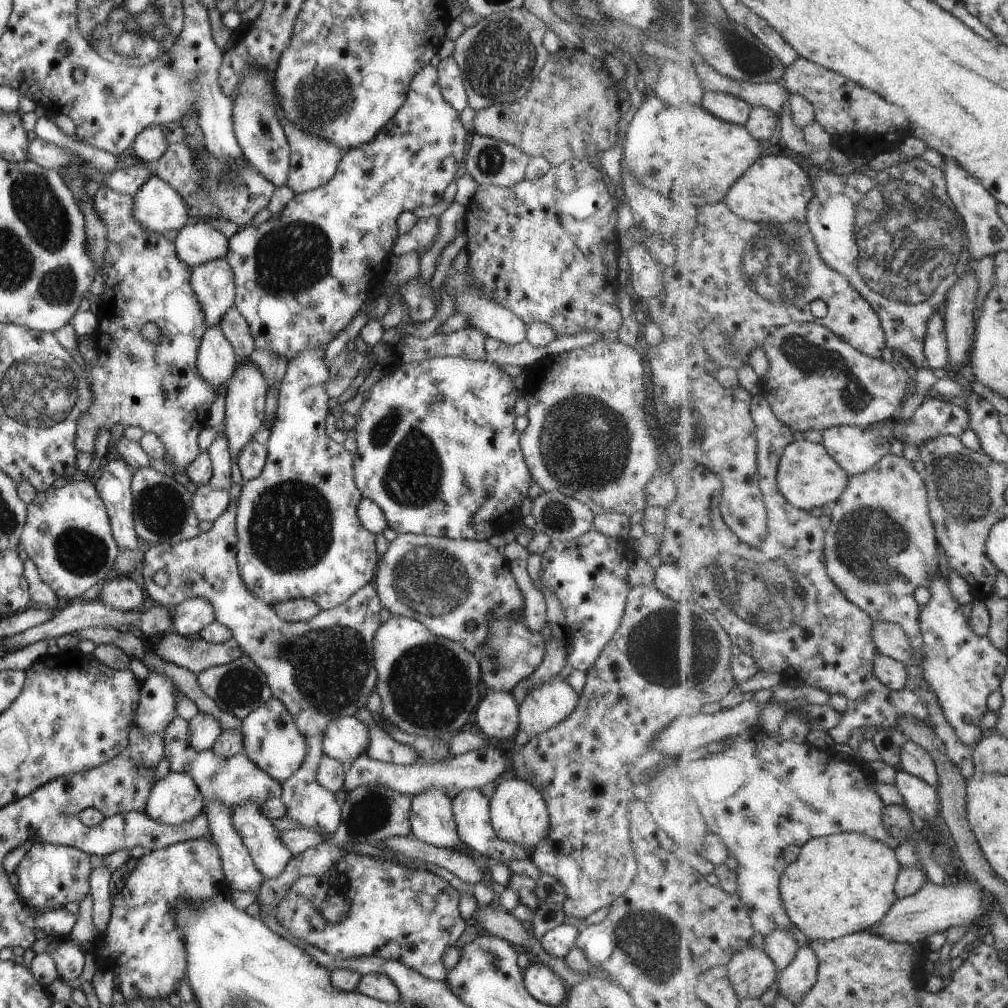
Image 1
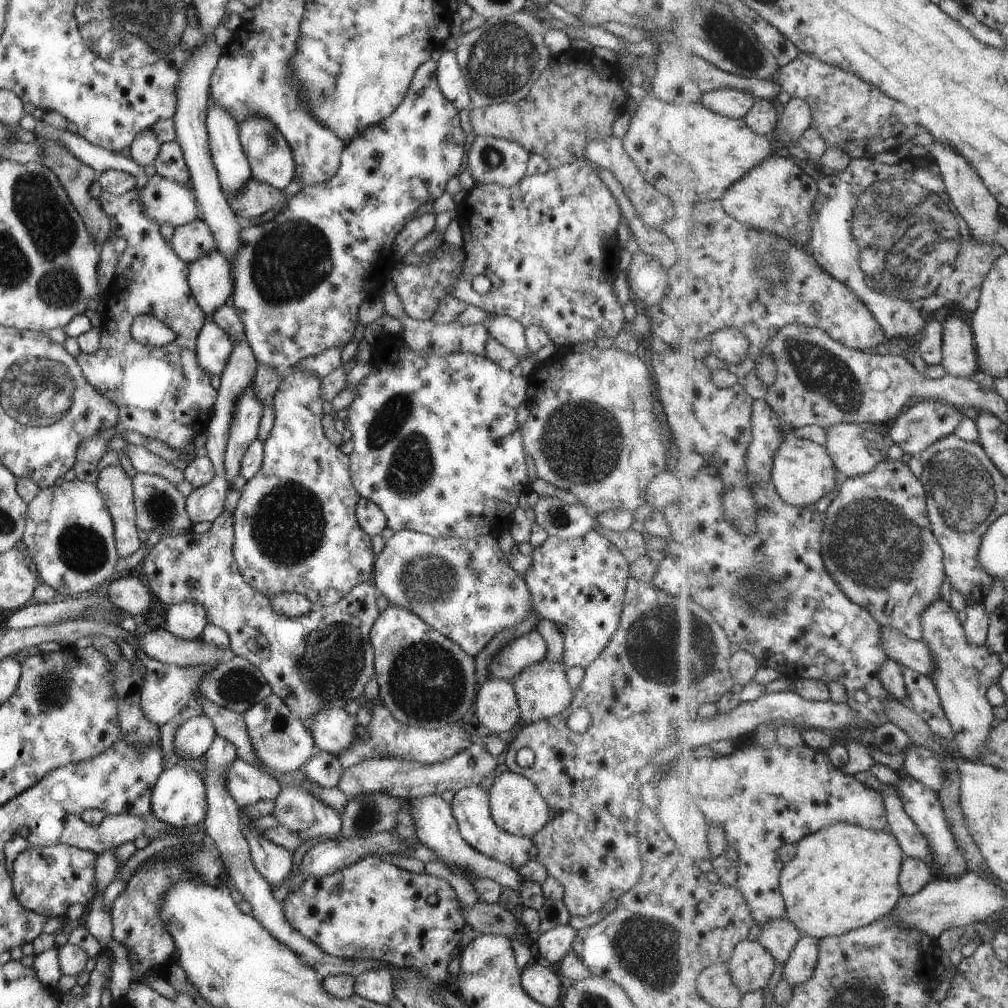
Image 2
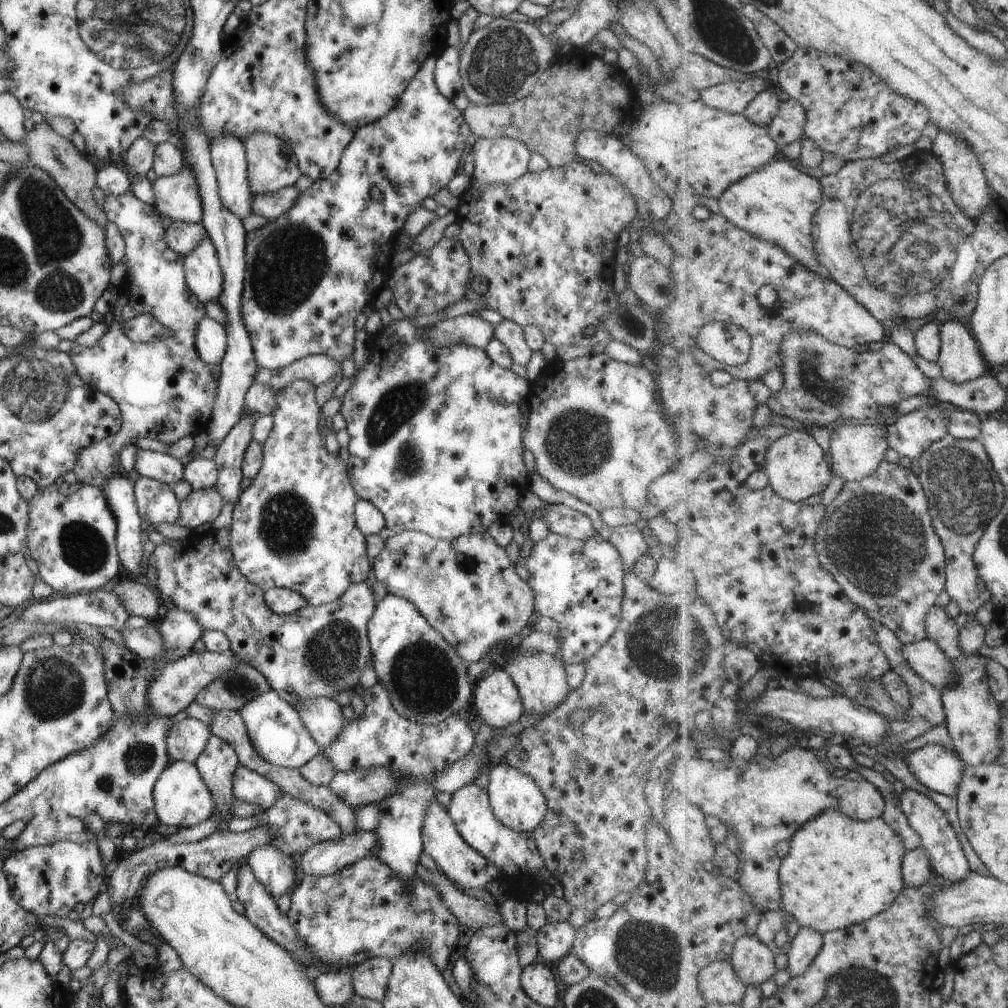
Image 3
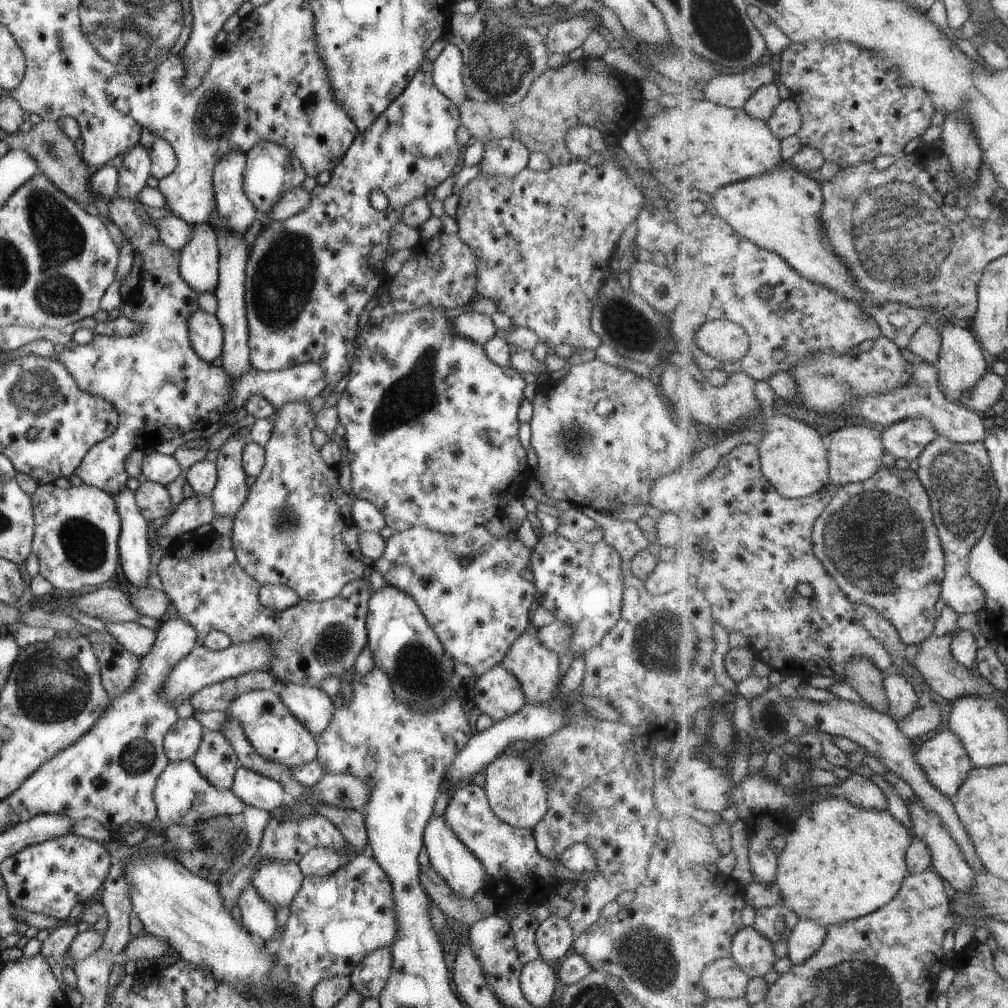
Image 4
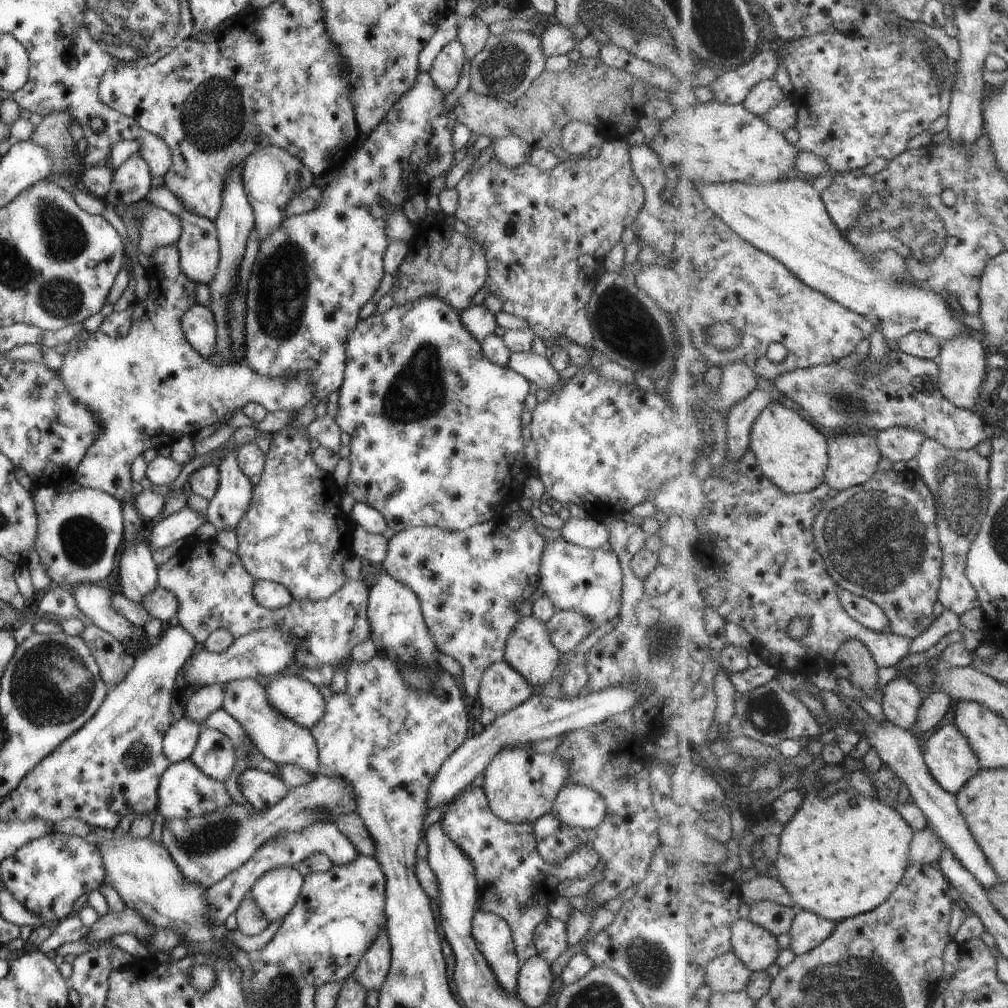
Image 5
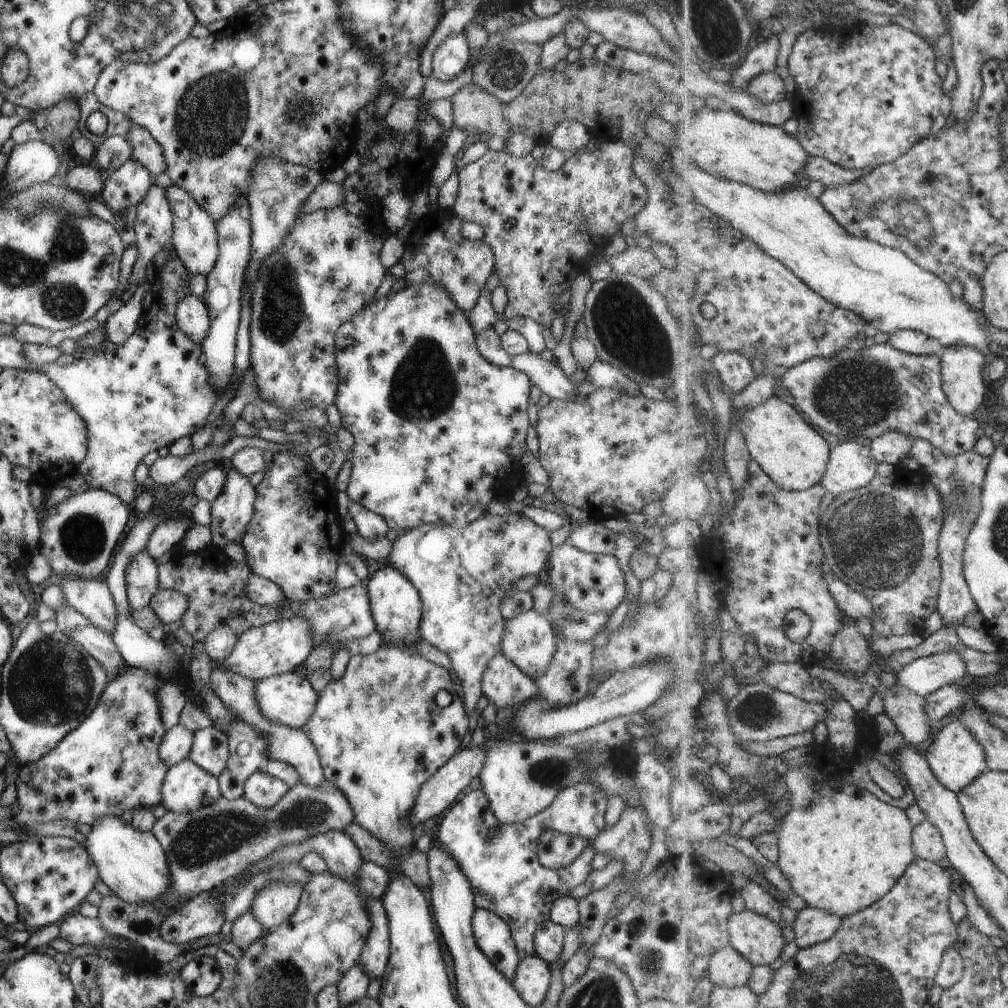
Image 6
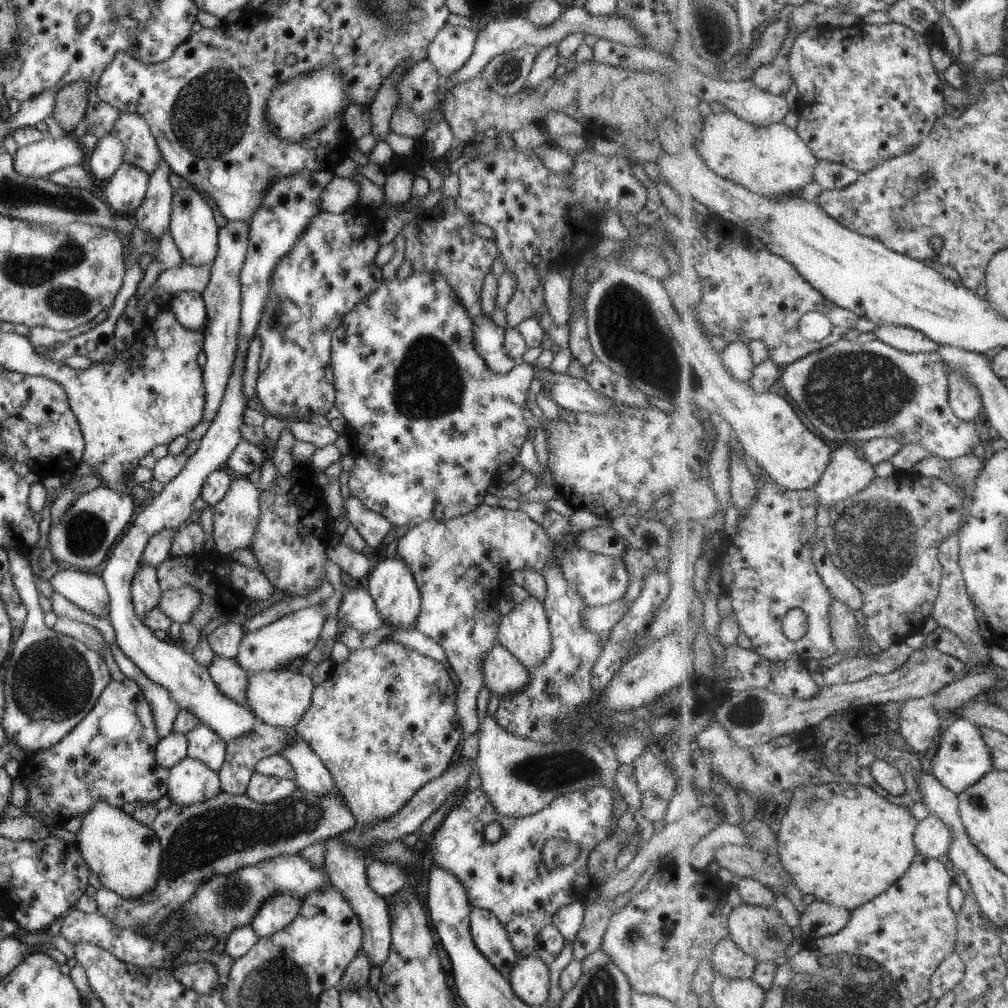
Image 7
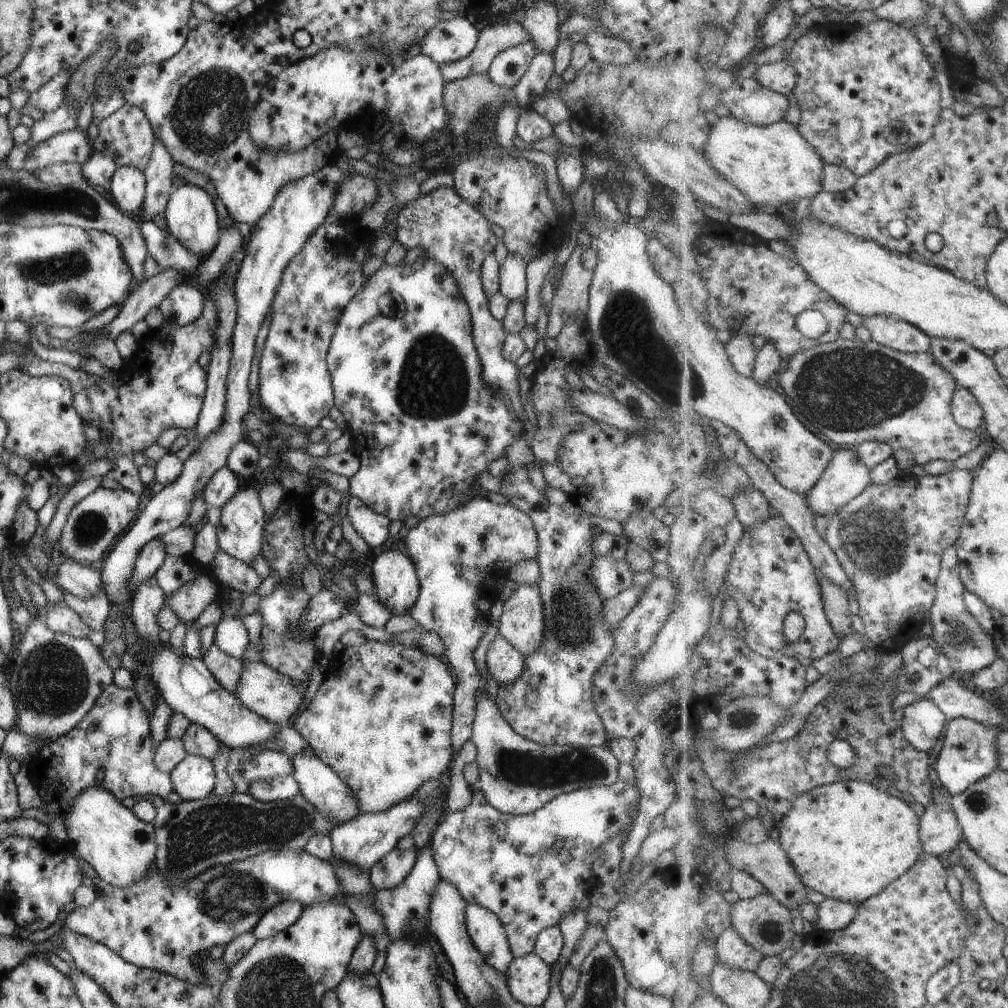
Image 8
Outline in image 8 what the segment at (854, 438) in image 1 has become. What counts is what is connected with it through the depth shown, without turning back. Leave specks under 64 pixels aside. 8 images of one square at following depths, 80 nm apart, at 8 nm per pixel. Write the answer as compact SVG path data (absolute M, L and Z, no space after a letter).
M844 449L835 453L823 478L814 490L805 495L806 502L815 516L830 517L837 514L843 506L858 498L871 485L871 471L861 460L854 449Z

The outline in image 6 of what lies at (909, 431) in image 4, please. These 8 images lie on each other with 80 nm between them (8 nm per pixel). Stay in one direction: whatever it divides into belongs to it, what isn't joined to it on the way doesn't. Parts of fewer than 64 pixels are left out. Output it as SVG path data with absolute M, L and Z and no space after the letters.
M889 432L869 440L871 454L878 463L888 463L898 468L909 458L914 441L901 432Z

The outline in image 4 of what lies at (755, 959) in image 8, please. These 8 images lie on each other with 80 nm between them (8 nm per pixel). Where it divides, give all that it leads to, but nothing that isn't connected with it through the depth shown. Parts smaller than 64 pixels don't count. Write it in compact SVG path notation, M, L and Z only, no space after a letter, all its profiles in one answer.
M733 958L720 959L706 967L703 987L708 999L733 999L746 996L751 978Z

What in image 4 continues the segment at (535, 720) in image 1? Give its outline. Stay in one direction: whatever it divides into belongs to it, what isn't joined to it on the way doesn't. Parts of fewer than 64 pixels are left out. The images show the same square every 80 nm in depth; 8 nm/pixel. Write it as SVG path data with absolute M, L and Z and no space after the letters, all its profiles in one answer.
M528 623L527 627L511 646L507 648L507 653L502 659L500 666L504 670L509 670L517 680L519 686L523 690L523 697L526 704L539 704L539 702L547 702L547 700L555 700L555 688L559 685L559 656L551 650L547 650L539 640L537 640L537 628L533 624Z

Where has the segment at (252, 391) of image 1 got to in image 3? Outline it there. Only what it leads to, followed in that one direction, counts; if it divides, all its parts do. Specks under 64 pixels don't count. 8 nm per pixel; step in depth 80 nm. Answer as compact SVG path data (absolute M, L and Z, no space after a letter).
M243 408L241 418L235 422L235 426L227 432L223 442L216 447L212 462L216 465L217 477L214 485L215 492L221 496L223 504L233 504L241 496L240 481L242 457L247 444L251 442L253 418Z

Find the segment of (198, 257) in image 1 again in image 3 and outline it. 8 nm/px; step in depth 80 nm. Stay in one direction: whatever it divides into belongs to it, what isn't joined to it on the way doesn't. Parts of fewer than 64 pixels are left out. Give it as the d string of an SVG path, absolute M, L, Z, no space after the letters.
M171 221L167 230L164 230L164 238L168 248L181 257L189 254L199 244L199 240L203 236L206 236L206 233L200 223L184 224L183 222Z

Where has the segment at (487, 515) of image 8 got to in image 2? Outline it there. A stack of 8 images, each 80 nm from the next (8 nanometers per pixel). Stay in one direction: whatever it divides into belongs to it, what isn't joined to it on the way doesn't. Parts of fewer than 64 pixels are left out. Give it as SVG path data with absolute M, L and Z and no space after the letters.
M403 529L394 532L384 542L381 552L374 558L372 572L374 587L391 605L416 614L470 657L477 655L495 633L519 624L532 610L531 593L525 581L509 566L507 555L489 535L468 539L433 538L425 533Z

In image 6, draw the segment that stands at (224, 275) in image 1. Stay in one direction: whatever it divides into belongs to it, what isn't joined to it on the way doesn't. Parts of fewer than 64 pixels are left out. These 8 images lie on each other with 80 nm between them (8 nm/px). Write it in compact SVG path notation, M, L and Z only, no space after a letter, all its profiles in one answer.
M175 185L166 188L165 196L170 204L173 217L172 235L168 245L173 248L174 253L180 258L185 271L191 275L203 275L205 277L213 268L218 255L216 221L194 201L189 193Z

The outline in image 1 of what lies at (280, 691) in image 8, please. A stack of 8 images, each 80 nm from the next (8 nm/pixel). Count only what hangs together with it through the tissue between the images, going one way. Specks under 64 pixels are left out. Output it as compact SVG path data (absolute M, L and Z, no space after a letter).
M337 717L327 723L321 748L325 755L342 762L345 770L361 754L369 742L368 730L355 717Z

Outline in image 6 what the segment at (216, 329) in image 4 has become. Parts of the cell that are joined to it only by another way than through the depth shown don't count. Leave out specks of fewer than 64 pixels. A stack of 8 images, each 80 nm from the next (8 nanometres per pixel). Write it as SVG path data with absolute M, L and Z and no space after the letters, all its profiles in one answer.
M184 294L177 300L174 311L179 330L200 346L209 328L209 315L203 301L195 295Z

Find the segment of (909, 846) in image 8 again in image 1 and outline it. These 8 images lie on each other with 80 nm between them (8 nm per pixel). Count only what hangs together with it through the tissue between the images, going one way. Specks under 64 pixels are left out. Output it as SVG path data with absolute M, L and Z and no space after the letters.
M839 833L837 835L829 835L828 837L817 837L813 841L809 841L806 845L800 847L800 854L797 860L794 863L788 864L780 882L780 891L784 906L793 924L799 930L802 930L810 938L811 942L818 941L819 939L835 940L855 933L868 931L872 926L875 926L875 924L883 920L883 917L886 916L889 910L891 910L891 907L898 901L895 887L902 867L902 864L898 861L896 849L892 849L884 842L873 840L867 835L861 833Z

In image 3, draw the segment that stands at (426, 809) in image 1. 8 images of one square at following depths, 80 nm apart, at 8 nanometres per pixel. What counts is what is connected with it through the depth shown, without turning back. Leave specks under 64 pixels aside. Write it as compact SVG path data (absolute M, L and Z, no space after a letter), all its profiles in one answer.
M435 799L427 804L423 826L421 826L421 839L423 852L428 854L438 869L447 879L455 883L459 890L477 890L485 887L487 883L497 877L497 870L491 862L487 862L483 856L479 856L471 846L467 846L461 836L455 830L451 818L447 816L446 808L439 806Z

